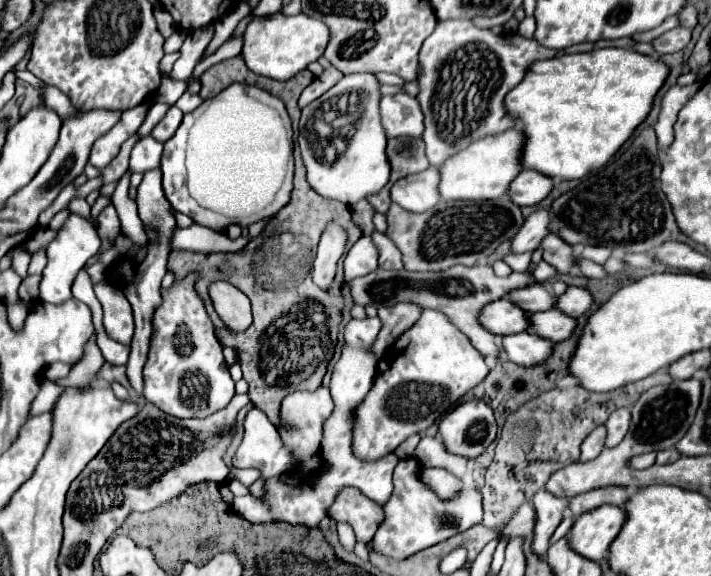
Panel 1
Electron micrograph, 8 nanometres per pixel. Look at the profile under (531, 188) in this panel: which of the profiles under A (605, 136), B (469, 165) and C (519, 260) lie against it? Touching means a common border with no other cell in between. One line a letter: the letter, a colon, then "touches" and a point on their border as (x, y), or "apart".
A: touches (541, 173)
B: touches (512, 181)
C: apart

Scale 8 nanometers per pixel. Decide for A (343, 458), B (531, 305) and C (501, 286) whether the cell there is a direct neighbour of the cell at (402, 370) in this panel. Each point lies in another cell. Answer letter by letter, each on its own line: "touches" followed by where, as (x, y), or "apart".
A: touches (354, 423)
B: apart
C: touches (458, 328)

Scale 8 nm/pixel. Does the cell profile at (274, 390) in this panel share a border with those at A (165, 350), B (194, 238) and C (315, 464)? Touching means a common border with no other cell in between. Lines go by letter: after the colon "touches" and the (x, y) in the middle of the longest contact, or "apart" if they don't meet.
A: touches (203, 303)
B: touches (208, 252)
C: touches (288, 395)

